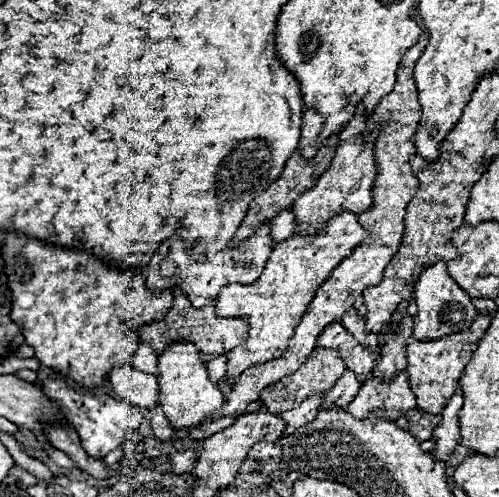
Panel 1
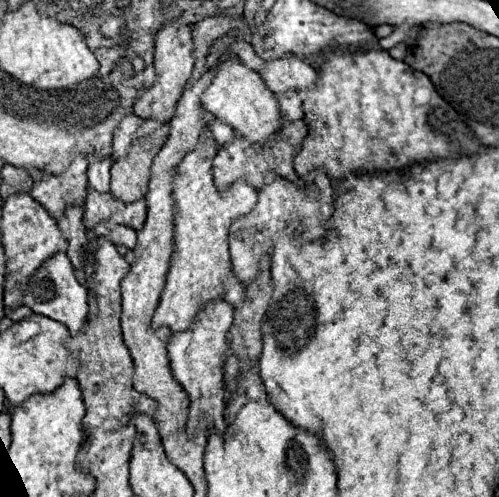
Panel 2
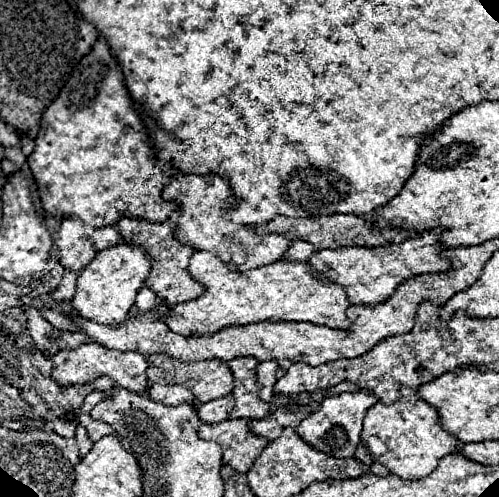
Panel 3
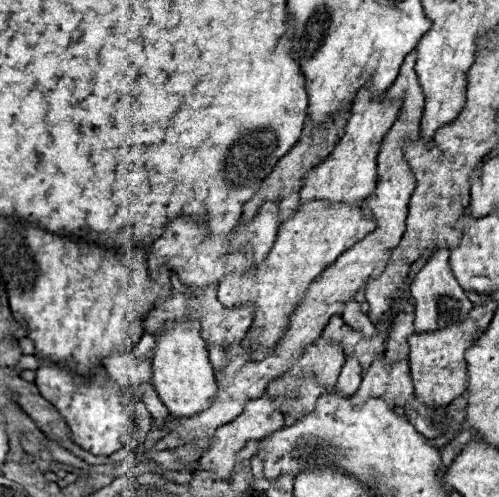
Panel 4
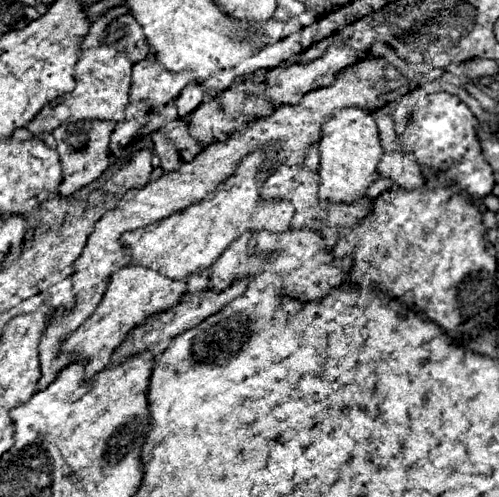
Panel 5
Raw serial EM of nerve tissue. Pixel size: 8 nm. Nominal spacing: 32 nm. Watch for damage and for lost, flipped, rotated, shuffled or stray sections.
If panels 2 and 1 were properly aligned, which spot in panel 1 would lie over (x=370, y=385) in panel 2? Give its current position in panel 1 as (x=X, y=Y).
(x=210, y=71)

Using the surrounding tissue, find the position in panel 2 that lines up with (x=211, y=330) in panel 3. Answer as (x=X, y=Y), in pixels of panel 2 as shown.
(x=179, y=193)

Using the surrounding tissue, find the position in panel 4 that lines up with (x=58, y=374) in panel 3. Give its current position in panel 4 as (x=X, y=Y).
(x=217, y=475)

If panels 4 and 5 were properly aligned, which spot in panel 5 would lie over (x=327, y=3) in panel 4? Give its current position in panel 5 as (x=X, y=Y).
(x=105, y=462)

